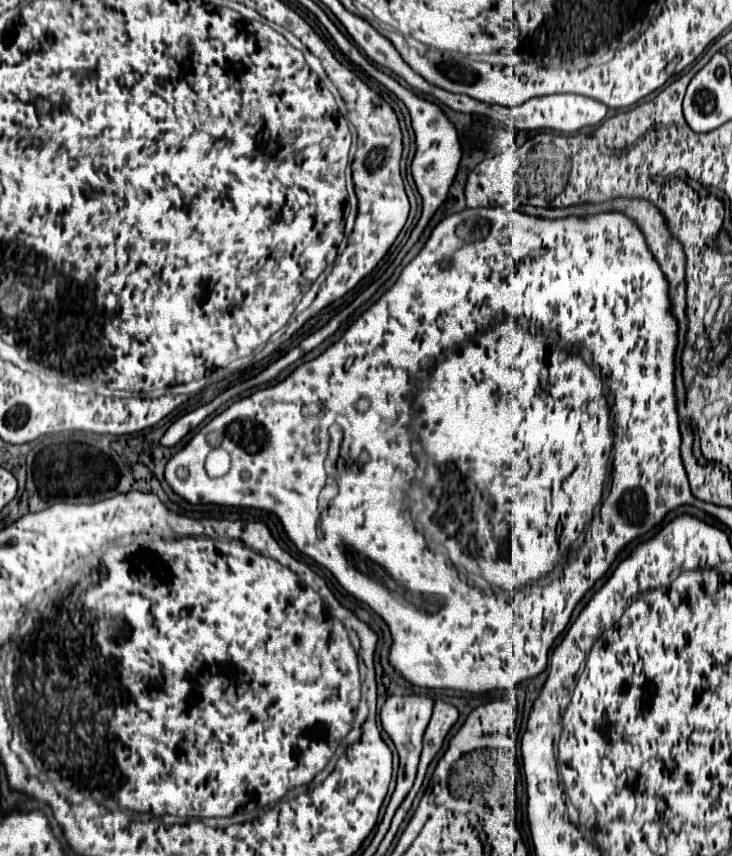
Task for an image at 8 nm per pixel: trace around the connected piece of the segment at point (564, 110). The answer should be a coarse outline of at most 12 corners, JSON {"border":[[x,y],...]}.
{"border":[[552,94],[510,108],[523,131],[572,134],[600,124],[608,106]]}

